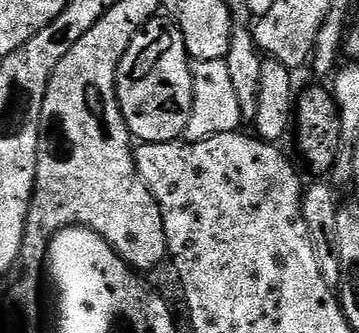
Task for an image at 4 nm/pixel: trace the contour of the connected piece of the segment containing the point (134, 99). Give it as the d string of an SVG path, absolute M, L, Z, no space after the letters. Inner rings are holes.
M157 16L151 18L145 26L136 31L136 35L130 40L130 48L126 48L126 56L118 64L116 73L116 99L122 108L122 116L128 125L129 135L140 142L175 142L183 135L184 129L188 126L188 121L192 115L192 105L194 104L194 88L192 87L192 67L188 56L188 49L184 43L182 32L176 26L176 23L167 16Z

